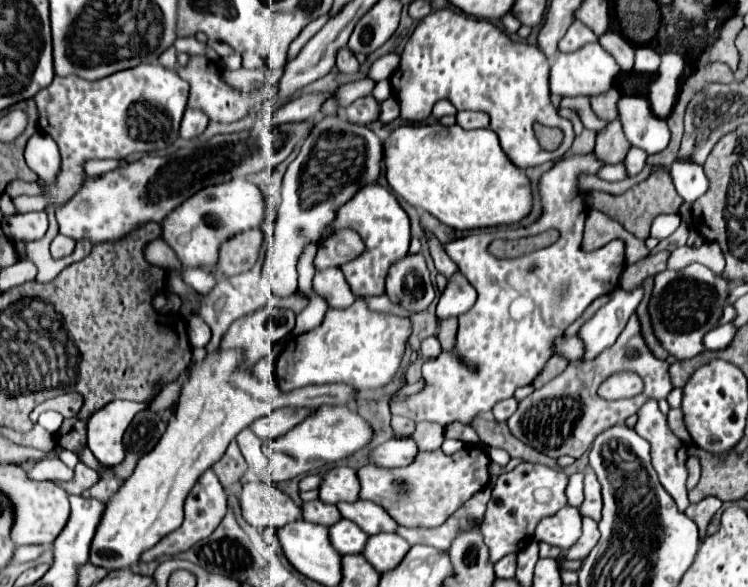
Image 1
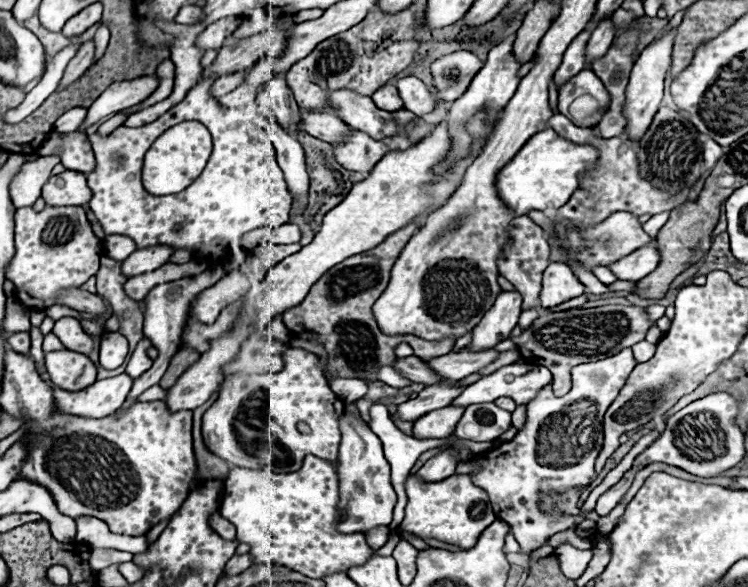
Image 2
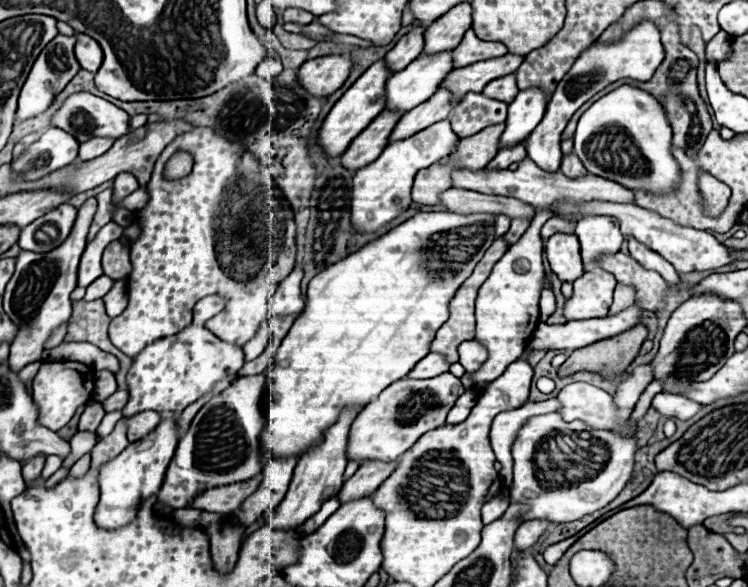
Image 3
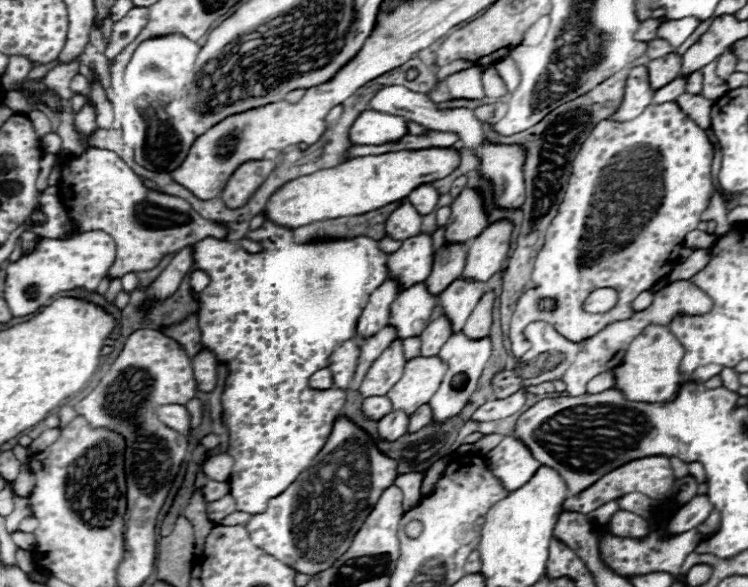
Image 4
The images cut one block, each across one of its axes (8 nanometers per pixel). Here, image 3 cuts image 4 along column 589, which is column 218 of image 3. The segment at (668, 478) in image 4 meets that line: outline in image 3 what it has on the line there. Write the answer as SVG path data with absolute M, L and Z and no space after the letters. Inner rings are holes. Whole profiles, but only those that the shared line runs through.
M254 476L246 482L236 482L234 486L218 486L214 490L206 490L206 494L198 494L190 508L218 512L218 514L232 514L242 506L242 502L252 496L260 488L262 476Z

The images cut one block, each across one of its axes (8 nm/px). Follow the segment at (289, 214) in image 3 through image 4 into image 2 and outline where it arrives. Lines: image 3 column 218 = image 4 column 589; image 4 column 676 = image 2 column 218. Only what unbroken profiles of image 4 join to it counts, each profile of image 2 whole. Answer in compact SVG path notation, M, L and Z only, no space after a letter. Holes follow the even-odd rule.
M214 78L200 80L178 106L170 108L162 118L158 118L152 124L146 124L140 128L118 126L114 132L110 132L104 138L98 132L88 134L88 142L90 142L94 158L96 158L96 168L88 174L88 186L94 192L92 200L90 200L90 208L92 208L94 216L98 218L98 222L102 224L102 230L106 236L110 236L110 234L130 236L138 248L148 248L148 246L158 246L158 244L168 244L168 246L174 246L176 250L190 248L194 258L206 260L206 264L214 266L214 264L226 264L226 260L220 260L220 262L216 262L216 260L228 256L228 250L230 250L228 244L236 242L246 232L250 232L254 228L264 228L264 226L282 226L288 222L292 196L286 188L284 174L276 162L274 144L258 128L254 128L250 122L242 120L240 114L234 118L234 112L222 108L214 98L210 98L212 84L214 84ZM188 120L202 122L210 130L212 140L214 140L214 150L212 150L212 156L210 156L204 172L186 190L182 190L174 196L148 194L142 186L144 154L150 150L150 146L154 144L154 140L160 134L164 134L168 128L172 128L180 122L188 122Z

